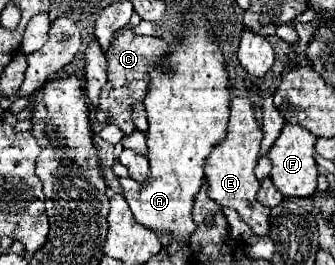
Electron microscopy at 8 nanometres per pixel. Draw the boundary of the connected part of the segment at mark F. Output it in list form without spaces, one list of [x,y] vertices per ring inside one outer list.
[[[290,122],[284,124],[282,134],[278,136],[278,140],[274,142],[274,146],[268,152],[268,158],[272,162],[270,178],[280,194],[284,194],[288,198],[294,198],[294,196],[306,198],[306,196],[314,194],[316,178],[318,178],[318,168],[314,162],[314,144],[316,144],[316,138],[308,130],[304,130],[302,126],[290,124]]]

